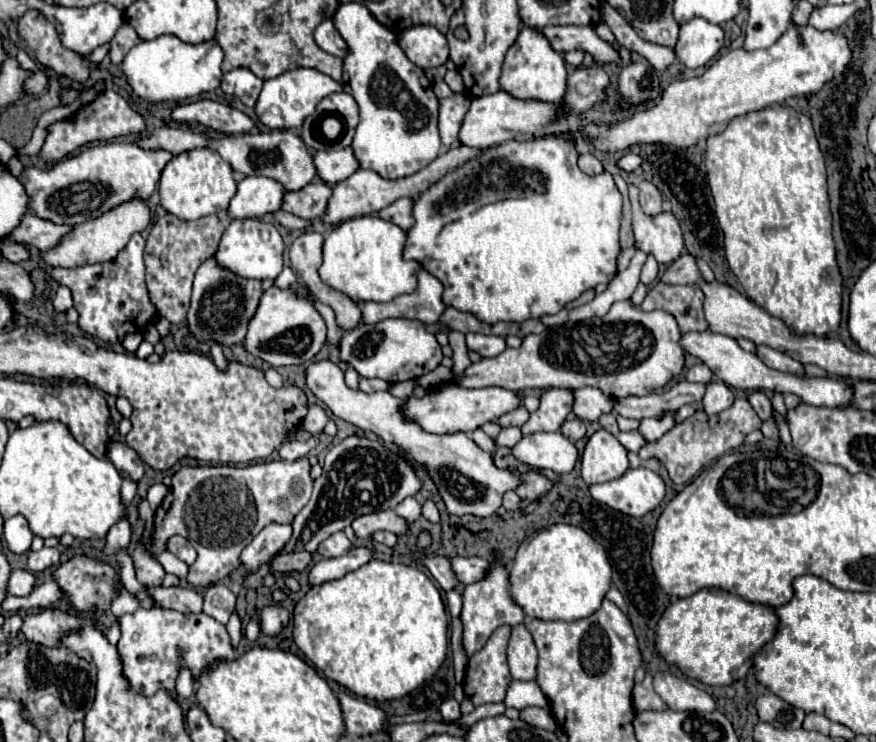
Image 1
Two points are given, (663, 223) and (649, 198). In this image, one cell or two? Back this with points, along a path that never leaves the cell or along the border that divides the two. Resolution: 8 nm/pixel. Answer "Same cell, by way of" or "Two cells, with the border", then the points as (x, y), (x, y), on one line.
Two cells, with the border (638, 182), (639, 203), (641, 204), (644, 214), (647, 214), (648, 216), (657, 216), (658, 214), (661, 214), (663, 212)

